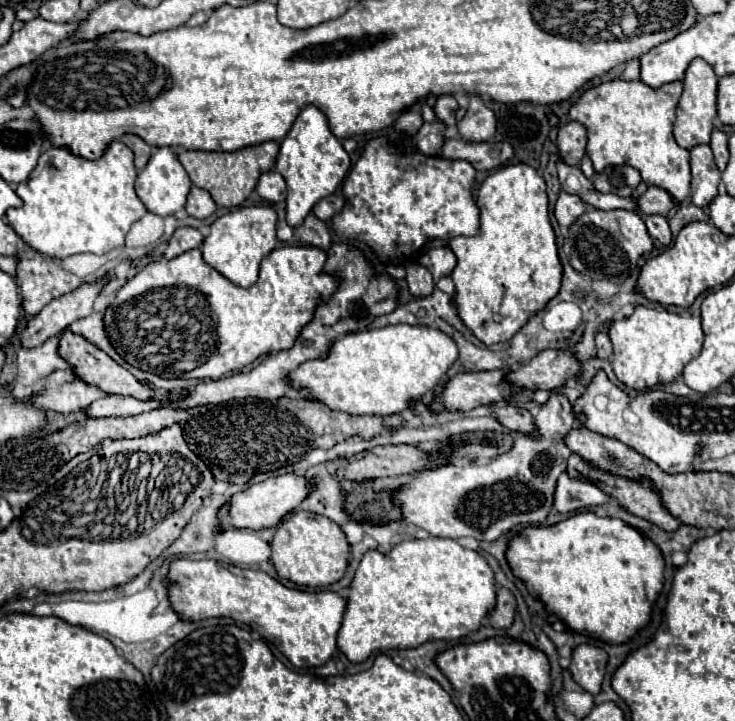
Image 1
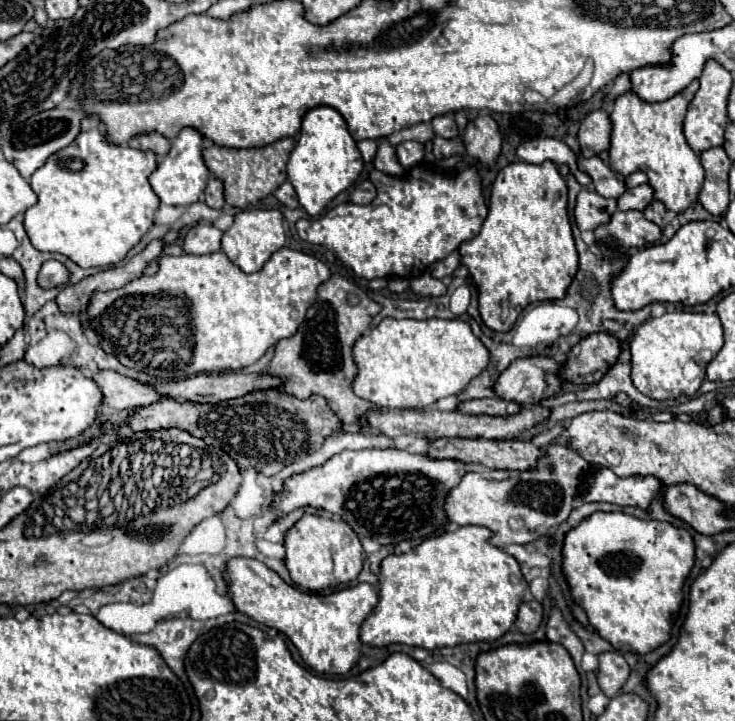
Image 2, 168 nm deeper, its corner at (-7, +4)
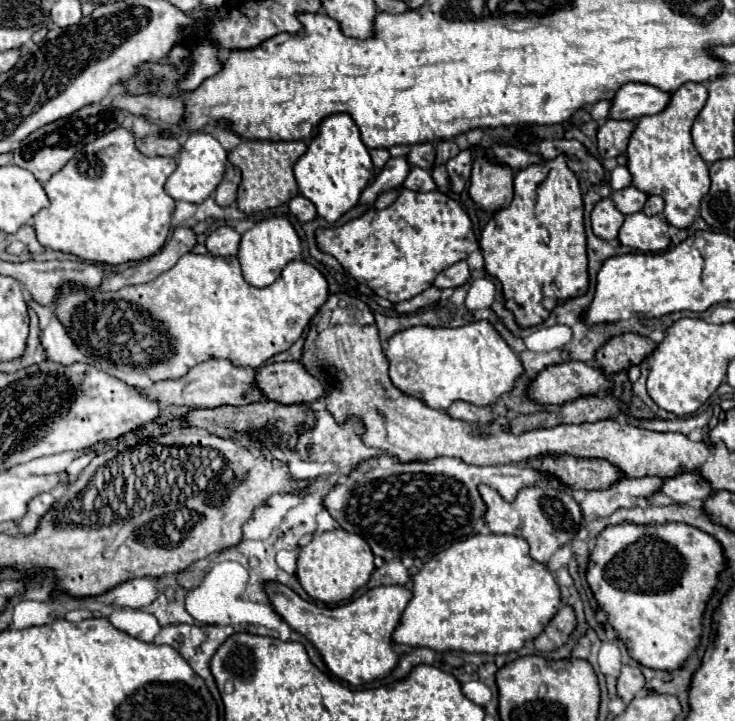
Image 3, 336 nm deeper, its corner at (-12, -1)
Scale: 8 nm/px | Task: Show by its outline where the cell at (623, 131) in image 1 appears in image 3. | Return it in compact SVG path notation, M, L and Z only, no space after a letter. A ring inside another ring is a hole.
M684 83L664 111L638 119L636 131L632 133L628 145L628 169L632 173L632 185L648 195L660 195L664 199L664 219L678 229L688 229L692 225L700 211L700 201L710 189L708 165L696 151L690 137L692 123L702 111L706 99L708 91L702 83Z

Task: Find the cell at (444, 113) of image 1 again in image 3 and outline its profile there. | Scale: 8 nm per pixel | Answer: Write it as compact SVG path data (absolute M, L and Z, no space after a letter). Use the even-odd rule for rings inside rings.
M450 139L450 141L438 141L434 147L436 147L436 161L434 161L434 167L446 165L446 161L452 159L452 157L456 157L458 151L460 151L458 145L454 143L454 139Z

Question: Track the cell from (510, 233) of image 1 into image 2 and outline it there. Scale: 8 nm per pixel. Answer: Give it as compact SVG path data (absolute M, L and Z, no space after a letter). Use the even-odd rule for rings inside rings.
M513 162L499 170L489 198L489 214L483 222L481 232L459 246L461 264L469 270L469 278L477 290L479 314L491 330L509 332L515 326L517 316L531 302L559 300L565 296L567 286L571 284L577 272L577 250L571 234L571 224L567 216L567 186L557 166L553 162L529 164Z

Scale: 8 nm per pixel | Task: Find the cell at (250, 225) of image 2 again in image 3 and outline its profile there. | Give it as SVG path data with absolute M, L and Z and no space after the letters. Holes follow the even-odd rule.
M272 217L272 219L258 221L252 229L248 229L242 235L238 259L240 259L242 271L244 271L244 279L250 285L268 287L280 277L286 263L294 261L300 253L302 253L302 241L296 233L296 229L292 227L292 223L286 217Z

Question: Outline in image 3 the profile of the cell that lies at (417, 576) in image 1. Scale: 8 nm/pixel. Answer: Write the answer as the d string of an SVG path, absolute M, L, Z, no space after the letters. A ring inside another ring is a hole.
M474 535L466 541L460 541L460 543L454 543L452 547L440 551L438 555L434 555L420 571L418 575L412 577L414 581L414 587L412 587L412 599L402 615L402 621L400 625L396 627L394 631L394 643L396 645L414 645L414 647L430 647L434 651L466 651L466 653L512 653L512 651L518 651L524 647L526 641L532 641L536 639L544 629L546 625L550 623L550 619L556 615L556 611L562 607L562 601L560 601L560 585L558 581L554 579L554 575L550 573L550 569L538 561L534 561L530 555L528 555L528 543L526 539L522 537L516 537L516 535Z

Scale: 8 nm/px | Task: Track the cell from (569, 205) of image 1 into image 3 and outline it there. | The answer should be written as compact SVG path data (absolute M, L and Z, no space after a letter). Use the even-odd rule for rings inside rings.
M600 199L590 215L592 219L592 229L598 237L606 241L616 241L618 231L624 223L624 215L614 207L612 199Z

